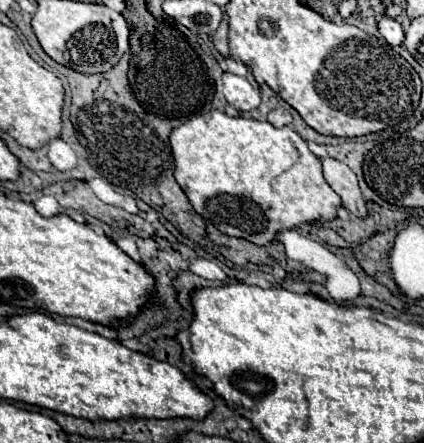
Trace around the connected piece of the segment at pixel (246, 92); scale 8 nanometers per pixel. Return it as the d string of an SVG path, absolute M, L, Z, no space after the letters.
M235 74L222 75L223 84L225 84L225 98L231 106L237 110L255 110L261 104L261 94L257 88L253 88L247 78L235 76Z

